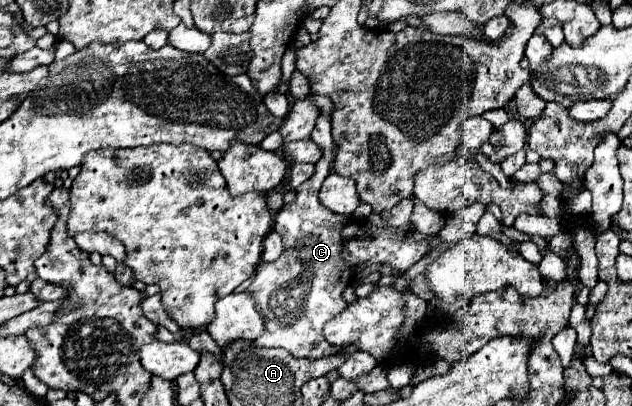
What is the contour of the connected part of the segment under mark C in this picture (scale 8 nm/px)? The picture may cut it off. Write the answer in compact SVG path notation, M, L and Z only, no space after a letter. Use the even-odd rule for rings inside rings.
M327 115L317 117L311 139L323 151L321 161L315 165L315 175L295 189L297 197L275 215L273 223L273 229L281 235L285 249L277 261L261 261L257 265L247 291L257 301L257 311L261 313L265 323L263 335L253 341L257 347L281 347L293 353L293 357L321 359L347 349L347 345L329 345L329 341L325 341L323 337L323 325L347 307L347 303L343 301L343 291L353 281L355 271L361 271L367 265L387 263L391 269L403 273L425 255L429 245L413 241L413 235L417 231L411 223L397 229L367 229L367 225L359 225L351 217L335 215L325 209L319 203L317 193L323 179L332 171L335 157L331 121ZM397 231L403 231L403 235L399 239L393 239L391 235Z

